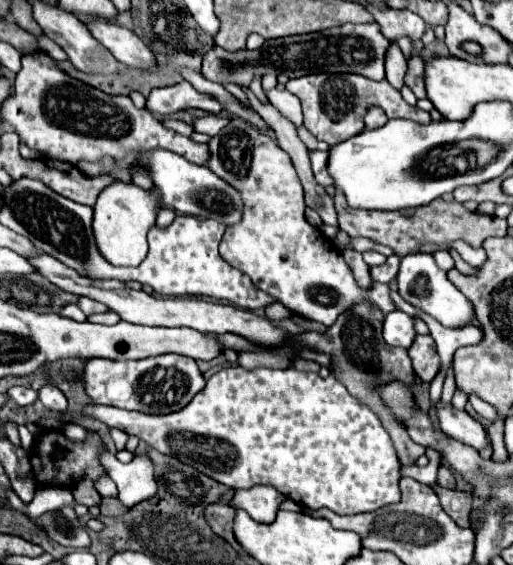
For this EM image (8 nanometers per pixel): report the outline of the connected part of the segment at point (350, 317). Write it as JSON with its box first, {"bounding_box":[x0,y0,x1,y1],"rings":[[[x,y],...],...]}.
{"bounding_box":[294,301,424,467],"rings":[[[360,301],[352,305],[348,311],[344,311],[326,329],[326,333],[308,331],[304,335],[296,335],[294,341],[298,341],[300,345],[308,345],[316,351],[328,353],[332,357],[332,375],[336,375],[336,379],[344,383],[354,397],[358,397],[364,405],[368,405],[374,413],[378,413],[384,429],[390,433],[394,441],[402,467],[408,467],[414,465],[416,459],[424,455],[424,447],[416,445],[414,441],[408,441],[408,433],[404,433],[404,429],[400,429],[400,425],[396,425],[396,421],[392,421],[392,417],[388,417],[384,409],[380,409],[380,397],[376,397],[376,385],[384,385],[384,381],[408,381],[408,387],[412,387],[412,375],[414,375],[412,361],[406,349],[396,349],[386,345],[382,337],[382,323],[384,323],[384,313],[376,305]]]}

